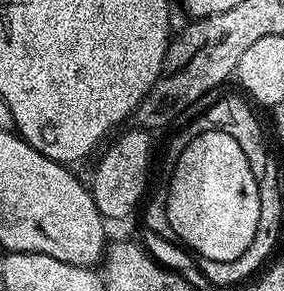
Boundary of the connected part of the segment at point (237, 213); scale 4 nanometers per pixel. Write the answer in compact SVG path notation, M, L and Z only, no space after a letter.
M205 134L205 138L197 138L189 150L185 150L185 158L181 158L181 166L176 166L177 178L173 178L173 191L169 193L166 200L167 219L171 222L174 229L175 239L180 240L198 259L207 257L210 260L231 261L235 260L250 247L251 240L255 237L255 228L259 221L259 175L255 172L249 174L247 159L241 158L239 143L233 142L233 138L225 138L225 134Z

